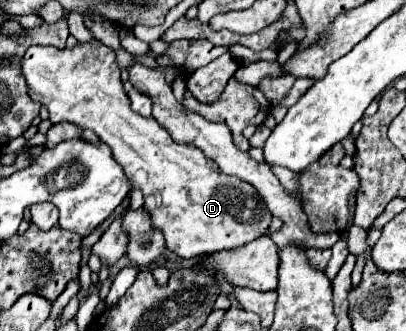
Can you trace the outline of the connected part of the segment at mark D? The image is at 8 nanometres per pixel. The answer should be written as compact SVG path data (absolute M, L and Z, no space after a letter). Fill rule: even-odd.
M97 40L63 50L31 46L21 66L29 96L47 106L53 124L67 120L89 128L111 148L131 186L143 192L143 210L149 214L151 226L163 232L171 252L181 258L215 254L245 246L267 232L273 216L251 184L221 172L197 146L175 142L155 118L143 118L131 110L115 52L109 46Z

